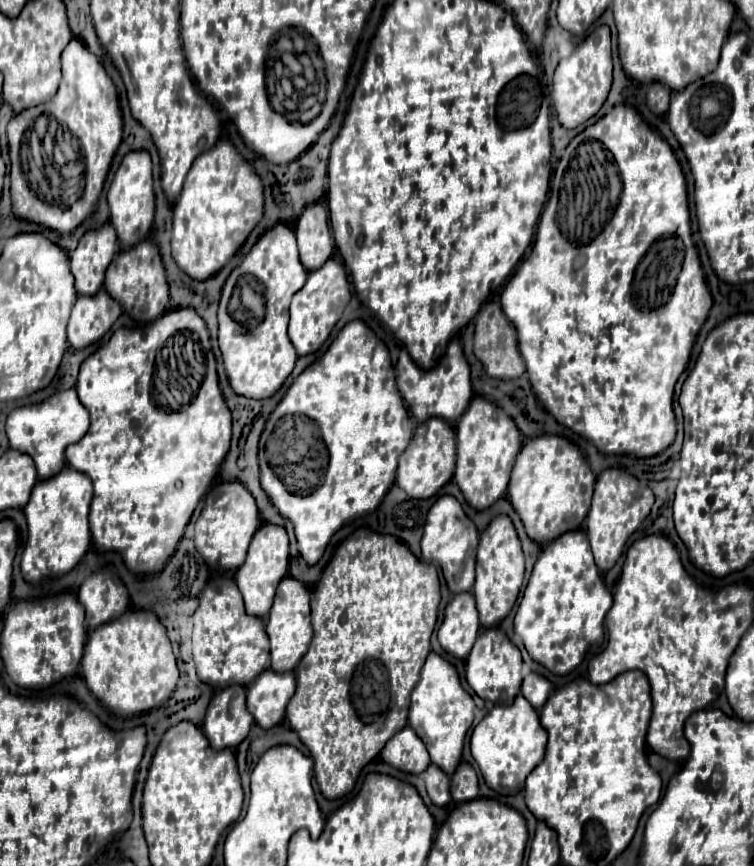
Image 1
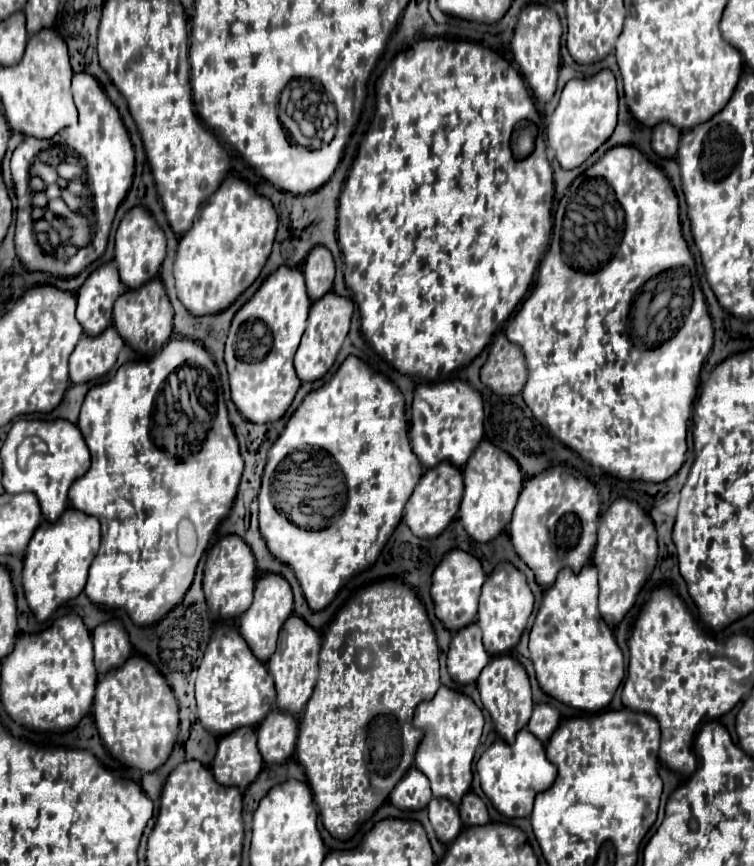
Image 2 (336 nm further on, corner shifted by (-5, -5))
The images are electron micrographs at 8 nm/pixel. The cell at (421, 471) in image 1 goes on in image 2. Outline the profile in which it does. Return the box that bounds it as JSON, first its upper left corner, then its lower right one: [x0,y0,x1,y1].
[404,463,464,539]

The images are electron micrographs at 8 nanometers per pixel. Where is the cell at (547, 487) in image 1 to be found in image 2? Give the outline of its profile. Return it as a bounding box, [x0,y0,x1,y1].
[508,467,600,589]

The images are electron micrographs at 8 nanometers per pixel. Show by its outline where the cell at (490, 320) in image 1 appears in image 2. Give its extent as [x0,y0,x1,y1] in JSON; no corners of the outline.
[480,333,528,395]

